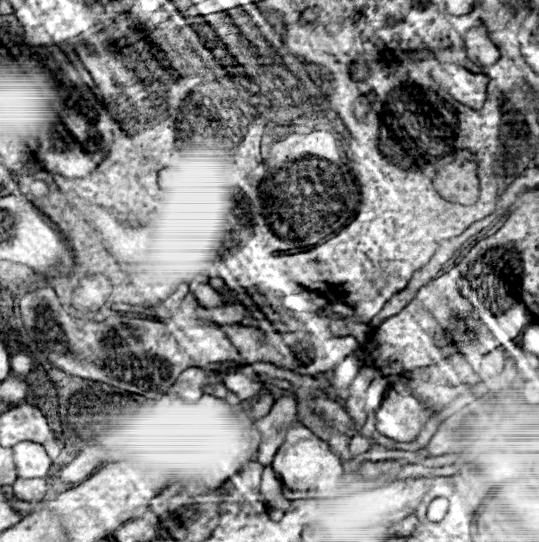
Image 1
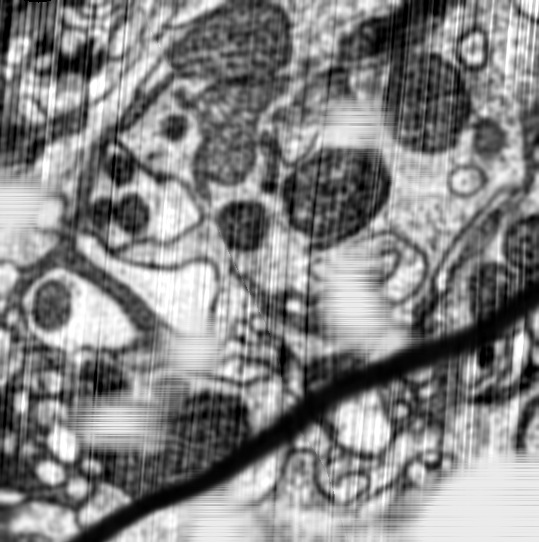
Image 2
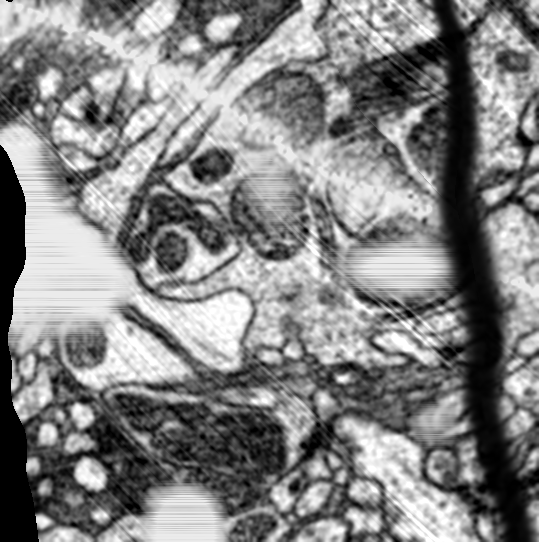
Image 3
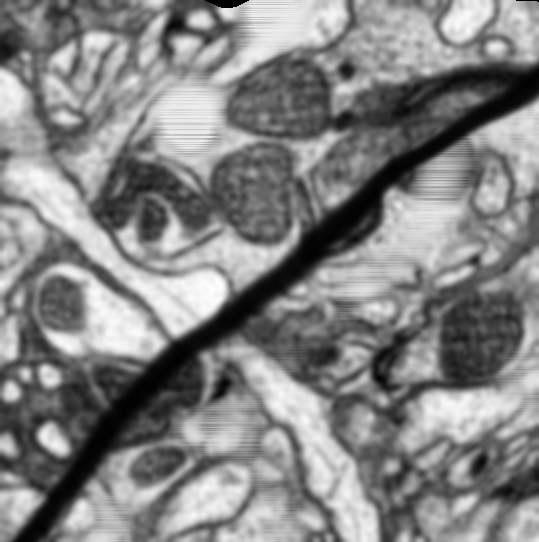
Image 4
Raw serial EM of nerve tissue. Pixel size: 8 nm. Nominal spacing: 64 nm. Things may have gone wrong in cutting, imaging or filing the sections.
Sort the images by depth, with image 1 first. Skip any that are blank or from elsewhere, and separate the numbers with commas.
1, 2, 3, 4

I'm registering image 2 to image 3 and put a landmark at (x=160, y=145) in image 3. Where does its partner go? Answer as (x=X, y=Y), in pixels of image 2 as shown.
(x=122, y=106)

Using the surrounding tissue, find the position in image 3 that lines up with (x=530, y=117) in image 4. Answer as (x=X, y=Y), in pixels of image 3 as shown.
(x=493, y=119)

